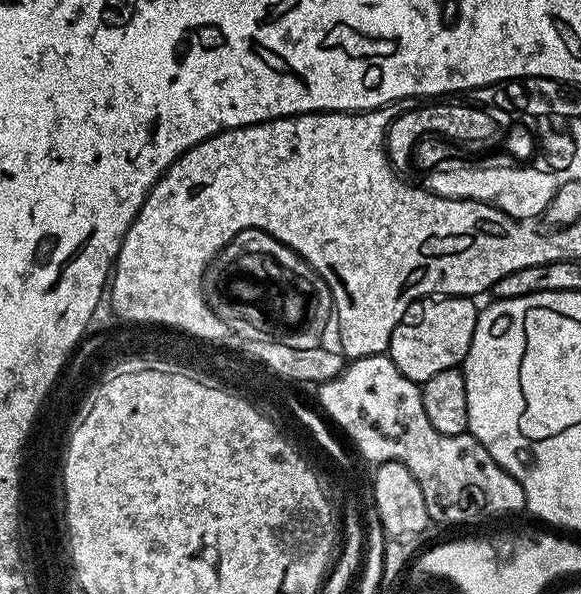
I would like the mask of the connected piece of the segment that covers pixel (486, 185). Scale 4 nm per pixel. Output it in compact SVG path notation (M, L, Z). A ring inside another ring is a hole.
M444 165L424 175L422 186L433 195L450 200L476 200L498 207L506 215L519 221L532 221L543 216L562 185L557 172L533 165L529 170L514 168L466 169L460 165ZM551 171L551 172L550 172Z

